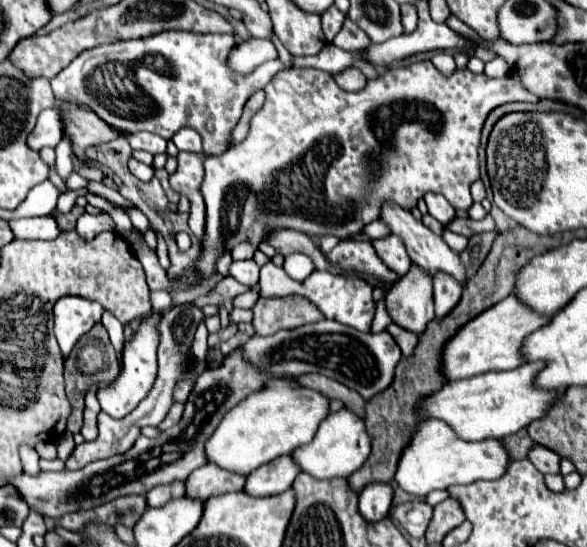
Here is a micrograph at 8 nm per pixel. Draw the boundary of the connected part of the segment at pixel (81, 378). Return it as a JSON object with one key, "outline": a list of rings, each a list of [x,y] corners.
{"outline":[[[99,323],[93,327],[87,335],[79,339],[79,343],[73,347],[71,355],[65,359],[65,385],[67,385],[67,399],[73,407],[71,417],[67,419],[67,431],[69,433],[79,433],[83,427],[83,407],[85,407],[85,391],[97,383],[97,381],[113,381],[119,375],[117,369],[117,357],[113,351],[113,345],[107,337],[105,327]]]}

